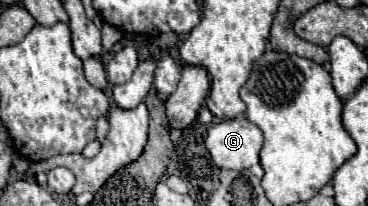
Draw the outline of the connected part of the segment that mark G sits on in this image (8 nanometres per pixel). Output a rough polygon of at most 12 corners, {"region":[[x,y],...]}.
{"region":[[244,115],[220,121],[204,139],[220,169],[258,163],[262,131]]}

